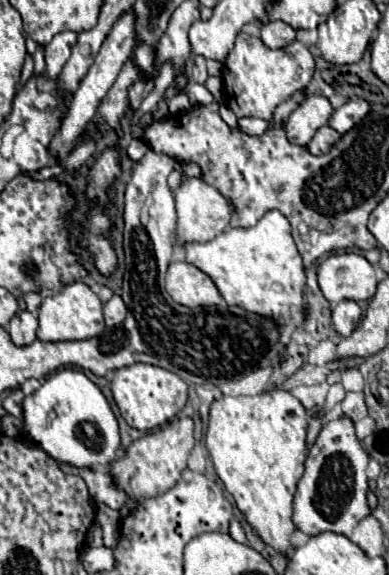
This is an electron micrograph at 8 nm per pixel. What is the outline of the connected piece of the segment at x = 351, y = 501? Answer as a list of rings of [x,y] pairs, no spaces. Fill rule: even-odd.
[[[349,418],[327,422],[307,454],[305,472],[297,484],[293,500],[293,524],[297,530],[307,536],[317,536],[321,532],[351,536],[359,520],[371,514],[367,504],[367,464],[369,456],[355,436],[353,422]]]

